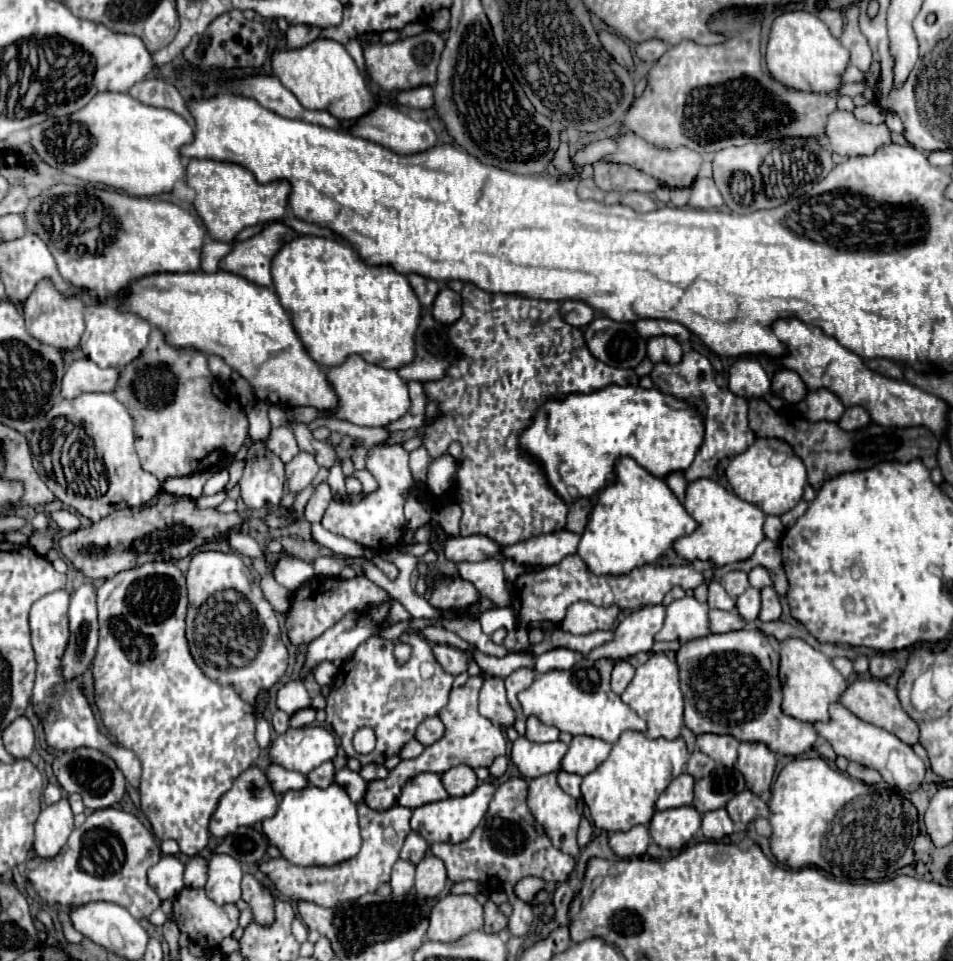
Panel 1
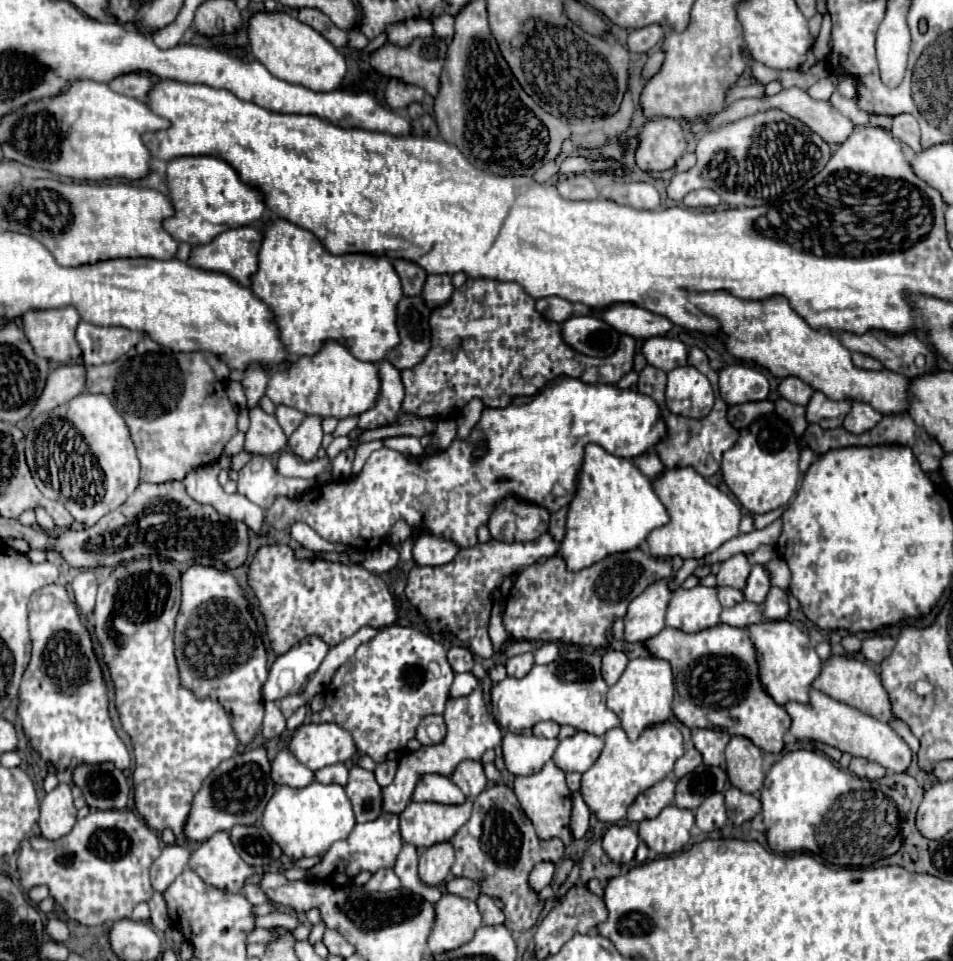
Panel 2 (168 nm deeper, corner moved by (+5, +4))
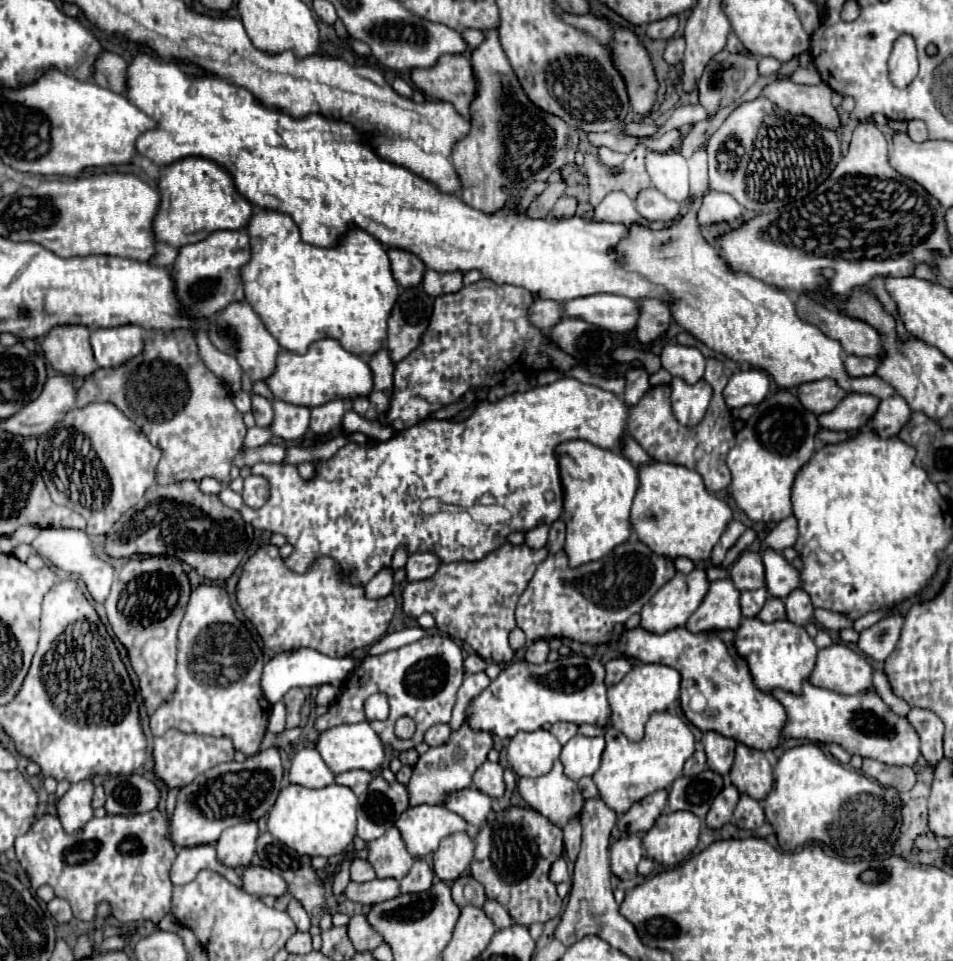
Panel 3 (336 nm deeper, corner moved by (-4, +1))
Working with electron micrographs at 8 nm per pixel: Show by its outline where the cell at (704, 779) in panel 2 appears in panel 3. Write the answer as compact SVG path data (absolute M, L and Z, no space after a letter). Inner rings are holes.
M711 769L695 777L679 777L669 789L669 811L691 811L703 819L723 789L723 777Z

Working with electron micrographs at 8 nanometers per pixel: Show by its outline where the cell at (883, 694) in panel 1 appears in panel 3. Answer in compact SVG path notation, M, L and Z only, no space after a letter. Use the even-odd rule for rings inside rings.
M837 643L819 651L817 667L809 677L809 683L841 695L855 695L875 689L871 663L847 645Z

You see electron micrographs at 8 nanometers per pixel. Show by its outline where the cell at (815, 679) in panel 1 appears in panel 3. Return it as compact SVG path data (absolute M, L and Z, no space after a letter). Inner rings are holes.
M755 617L743 619L743 623L735 631L735 647L737 651L741 651L741 655L745 655L745 659L749 659L753 681L765 693L771 693L773 689L783 689L801 695L801 685L815 669L819 653L815 641L807 635L807 631L795 623L789 623L787 619L773 623L761 623Z

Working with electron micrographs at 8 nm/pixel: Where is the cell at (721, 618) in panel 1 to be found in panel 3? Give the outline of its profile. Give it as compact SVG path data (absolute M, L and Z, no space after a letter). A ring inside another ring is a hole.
M769 597L763 605L763 609L757 613L757 619L761 619L763 623L771 623L777 619L785 619L785 605L783 599L777 597Z

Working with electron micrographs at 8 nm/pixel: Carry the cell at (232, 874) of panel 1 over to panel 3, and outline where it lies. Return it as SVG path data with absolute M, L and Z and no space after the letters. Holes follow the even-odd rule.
M239 823L221 833L217 847L217 859L225 867L249 867L255 855L255 839L259 835L257 823Z

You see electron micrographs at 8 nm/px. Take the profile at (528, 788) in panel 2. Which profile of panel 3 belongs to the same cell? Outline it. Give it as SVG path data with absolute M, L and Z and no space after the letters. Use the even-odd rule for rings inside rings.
M557 761L549 775L537 779L519 779L521 797L553 825L565 829L567 823L581 815L585 799L573 779L563 773L563 765Z

